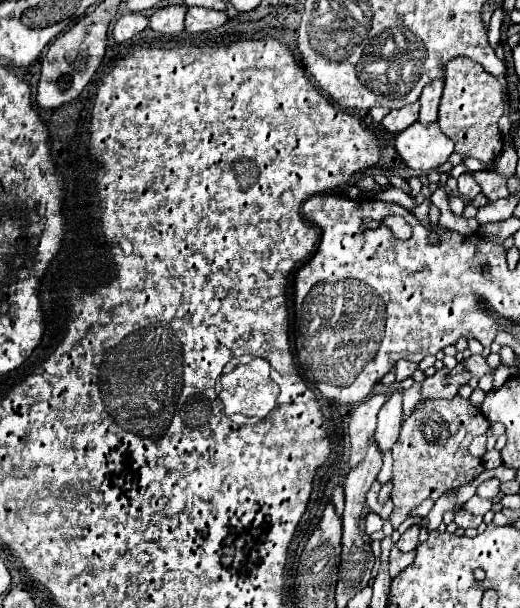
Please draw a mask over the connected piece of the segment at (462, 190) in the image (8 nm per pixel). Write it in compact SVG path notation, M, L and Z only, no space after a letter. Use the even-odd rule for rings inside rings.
M468 171L458 177L458 193L460 195L466 195L466 197L472 197L474 199L480 191L482 189L478 189L478 183L474 181L474 177L470 177Z

